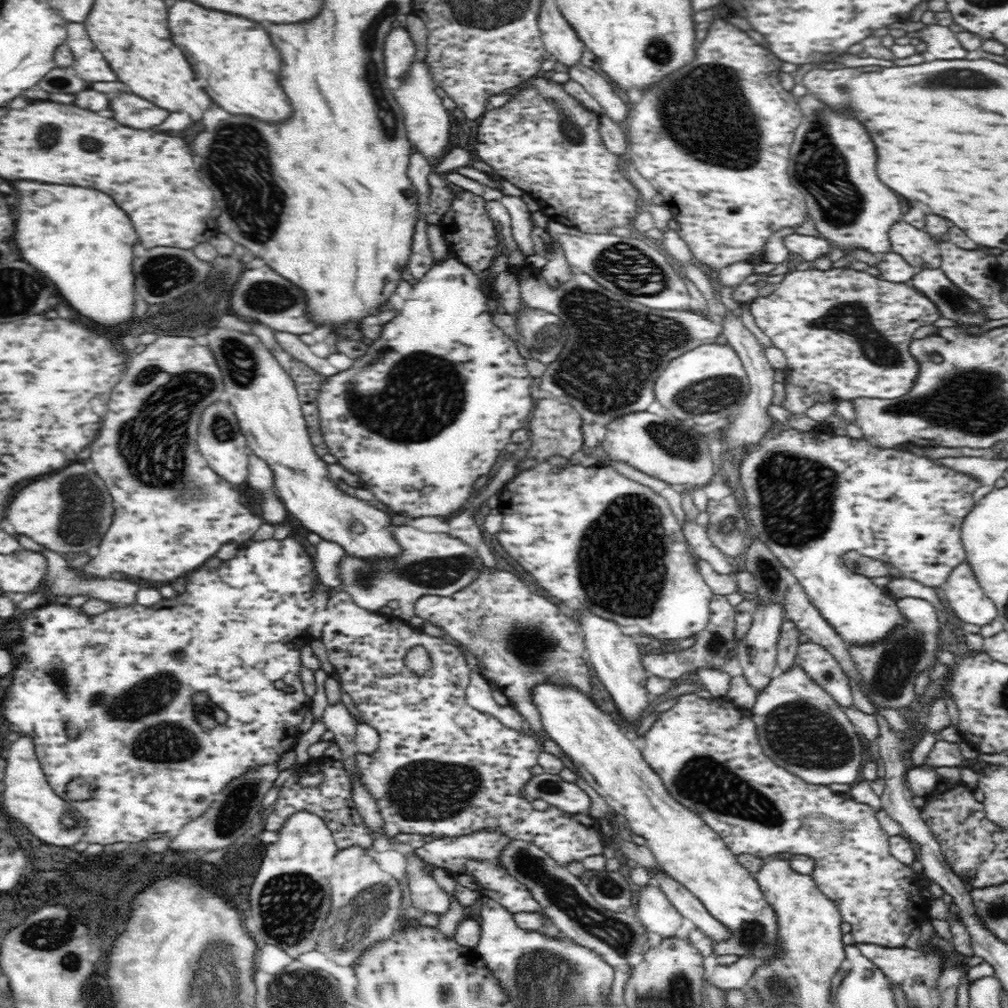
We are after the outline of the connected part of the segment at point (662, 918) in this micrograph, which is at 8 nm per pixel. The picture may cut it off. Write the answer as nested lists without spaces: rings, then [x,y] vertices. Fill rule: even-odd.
[[[652,884],[636,888],[636,892],[636,913],[645,928],[656,932],[662,940],[676,938],[676,932],[682,926],[684,918],[665,892]]]

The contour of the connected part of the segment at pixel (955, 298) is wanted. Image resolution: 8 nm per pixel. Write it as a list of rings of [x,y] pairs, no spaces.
[[[940,268],[920,269],[910,278],[910,282],[912,282],[912,286],[916,290],[923,292],[924,296],[927,296],[935,303],[942,318],[949,318],[956,323],[960,323],[960,325],[982,325],[987,322],[984,313],[982,313],[982,307],[974,299],[960,291],[959,288],[956,288],[956,285],[946,278],[944,271],[940,270]]]

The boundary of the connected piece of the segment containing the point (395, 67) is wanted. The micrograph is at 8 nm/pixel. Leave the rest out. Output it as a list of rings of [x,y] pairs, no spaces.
[[[393,28],[384,43],[387,76],[403,81],[416,61],[416,46],[406,28]]]

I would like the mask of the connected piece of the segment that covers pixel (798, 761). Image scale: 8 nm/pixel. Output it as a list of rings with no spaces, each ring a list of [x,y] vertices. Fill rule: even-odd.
[[[794,665],[786,672],[777,673],[770,684],[757,696],[751,712],[762,753],[772,760],[774,765],[782,767],[808,784],[829,786],[843,791],[846,790],[847,785],[860,778],[862,744],[855,726],[846,716],[844,708],[804,674],[804,670],[798,665]]]

